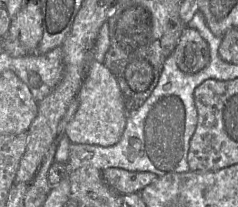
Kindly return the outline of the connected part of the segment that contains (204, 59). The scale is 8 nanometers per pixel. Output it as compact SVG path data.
M185 27L173 50L173 56L182 72L194 74L208 65L209 46L197 30Z

